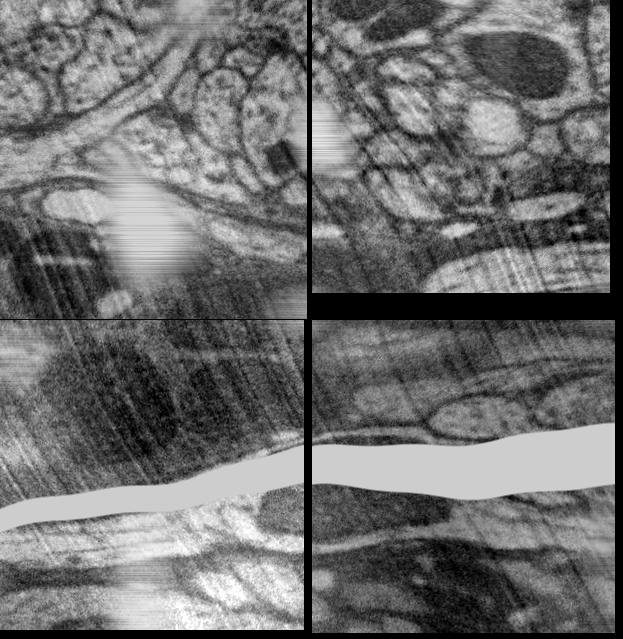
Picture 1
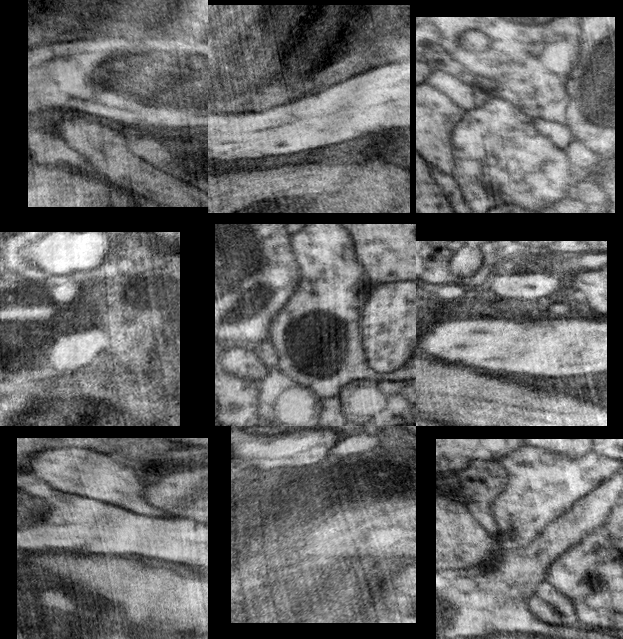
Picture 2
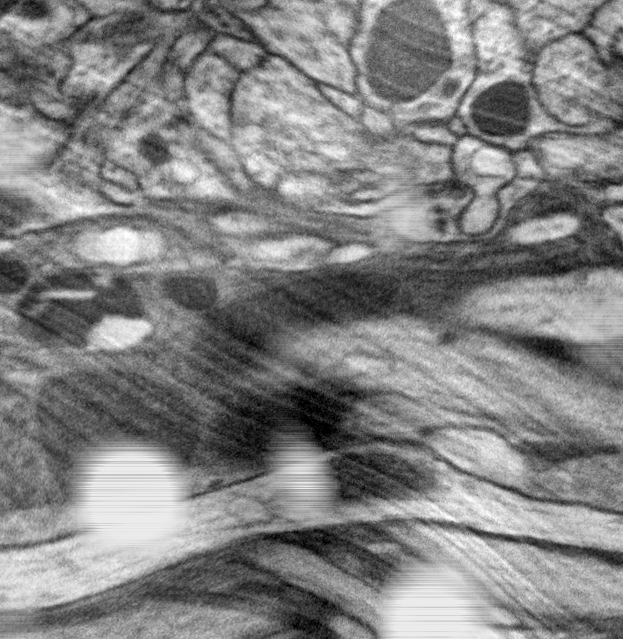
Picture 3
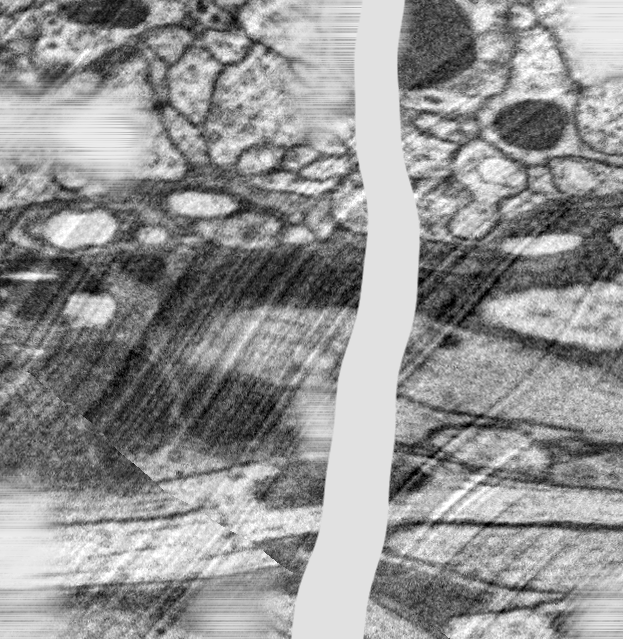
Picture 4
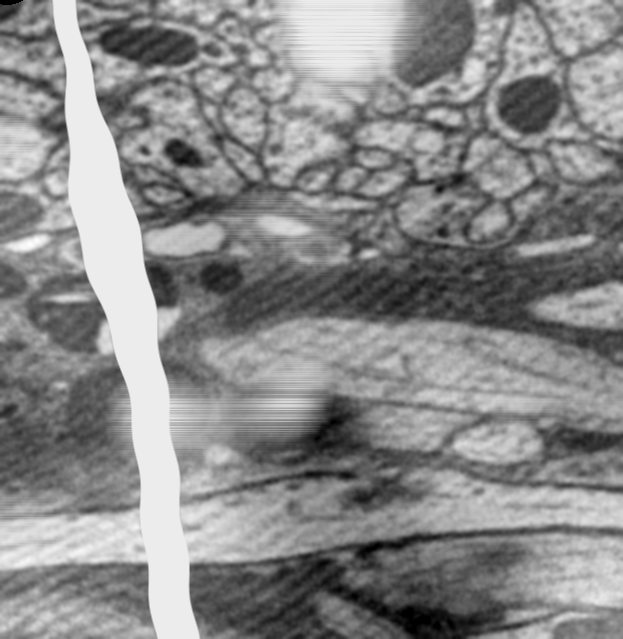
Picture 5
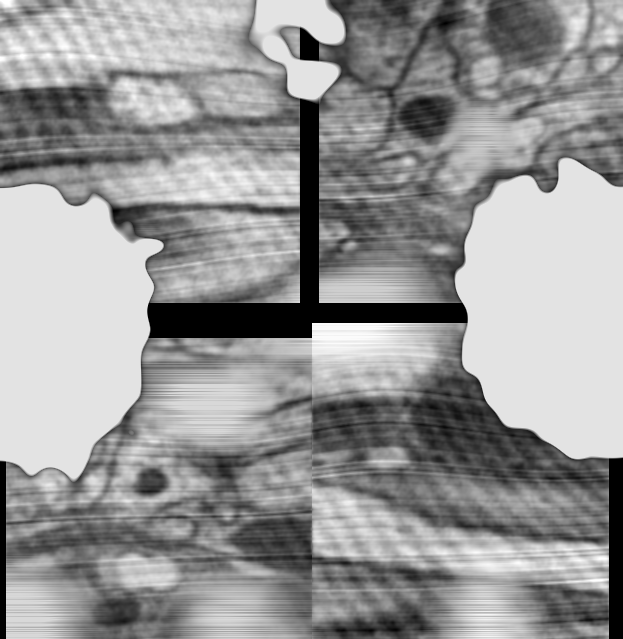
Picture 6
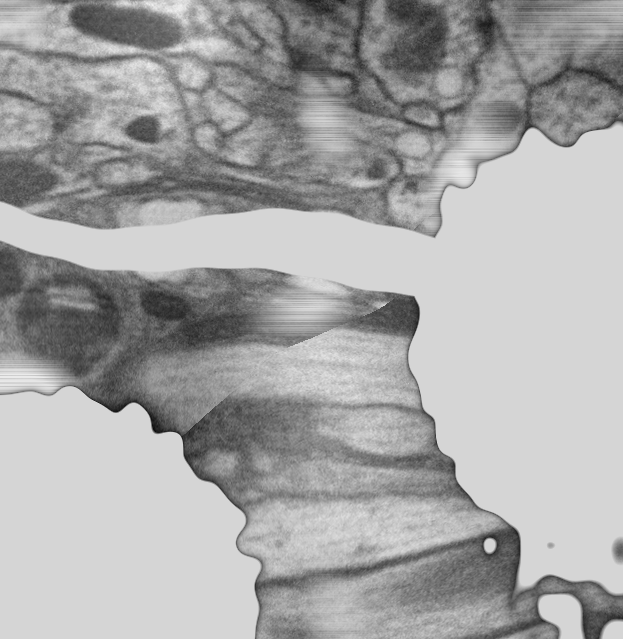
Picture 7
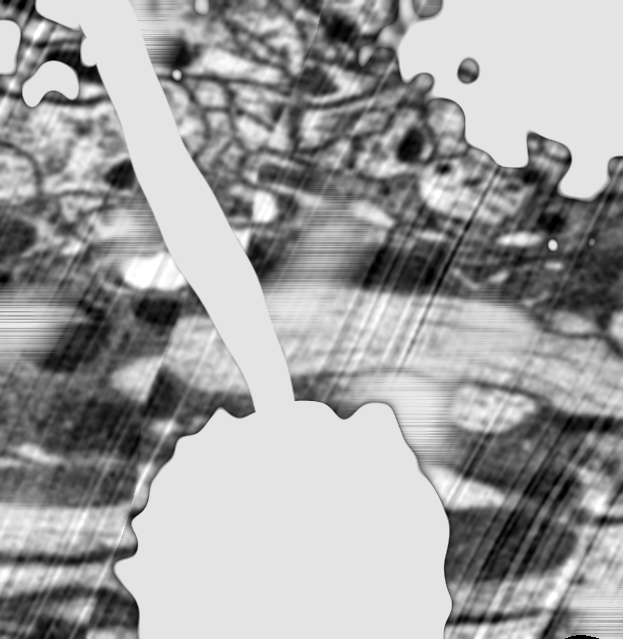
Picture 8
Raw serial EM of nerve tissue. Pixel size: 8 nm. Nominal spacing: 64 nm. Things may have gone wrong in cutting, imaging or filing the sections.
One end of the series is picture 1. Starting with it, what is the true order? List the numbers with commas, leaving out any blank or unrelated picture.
1, 2, 3, 4, 5, 6, 7, 8

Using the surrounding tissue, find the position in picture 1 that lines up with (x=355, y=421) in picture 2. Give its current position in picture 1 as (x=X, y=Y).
(x=570, y=153)

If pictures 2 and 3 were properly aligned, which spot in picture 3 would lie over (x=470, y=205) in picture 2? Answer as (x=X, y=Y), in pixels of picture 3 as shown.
(x=256, y=179)

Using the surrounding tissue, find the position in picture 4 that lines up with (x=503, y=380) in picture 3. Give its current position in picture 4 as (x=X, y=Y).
(x=524, y=384)

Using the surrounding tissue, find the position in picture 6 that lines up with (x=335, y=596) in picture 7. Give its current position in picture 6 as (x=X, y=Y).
(x=291, y=229)

